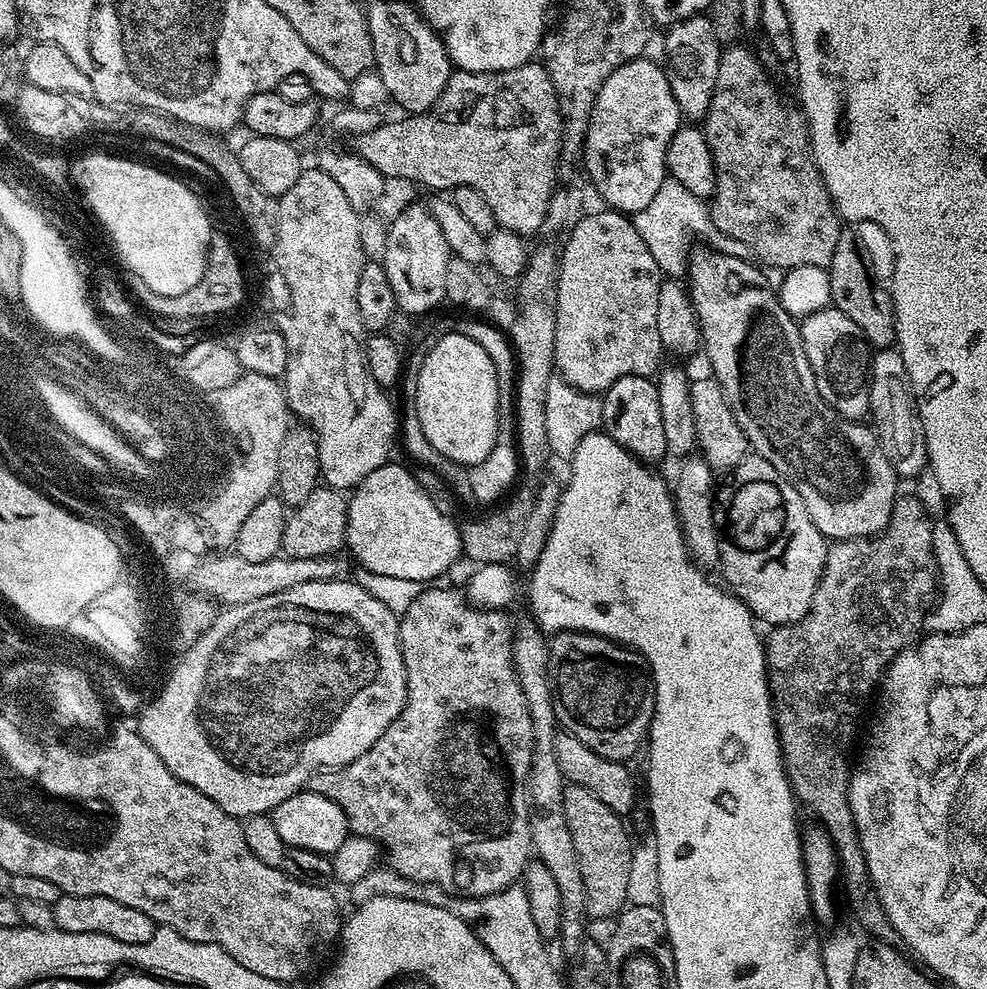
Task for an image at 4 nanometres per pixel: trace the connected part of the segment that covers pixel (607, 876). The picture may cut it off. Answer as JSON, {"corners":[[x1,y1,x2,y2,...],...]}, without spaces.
{"corners":[[577,784,565,787,564,809,566,826,570,826,570,834,574,838,584,889,588,891,587,915,596,920,615,917,629,903,628,887,632,884,632,840,624,829,625,821,610,810,606,802,598,802,590,790]]}

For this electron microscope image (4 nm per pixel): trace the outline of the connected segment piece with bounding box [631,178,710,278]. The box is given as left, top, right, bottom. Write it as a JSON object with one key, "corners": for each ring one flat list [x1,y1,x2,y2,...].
{"corners":[[666,178,658,194,654,194,654,202,650,202,646,210,635,213,631,217,631,222,638,230,638,234,642,234,642,242,646,242,646,250,650,250,654,262,658,262,661,273,668,278,680,278,686,272,684,247,695,232,709,231,710,212,705,201,690,194,690,190,682,186,682,182]]}

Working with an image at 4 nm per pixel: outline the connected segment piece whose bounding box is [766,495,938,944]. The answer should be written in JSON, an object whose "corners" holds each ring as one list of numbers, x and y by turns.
{"corners":[[901,495,892,506,890,522,885,526,884,531,876,536,858,538,857,540,838,540,828,549,828,557,824,563,824,573,818,582,818,590,814,590,814,598,810,602,810,610,796,624,781,624,773,627,769,636,766,636,766,655,768,657,768,688,772,692,772,712,776,715,776,731,780,733,780,749,784,755,784,766,788,769,788,780,792,783,793,793,801,805,804,804,812,811,812,816,817,825,824,829,825,834,836,851,836,862,838,865,838,880,844,883,844,896,848,899,848,908,856,919,856,924,865,932,865,937,872,940,881,940,883,944,896,944,898,937,896,931,886,918,876,891,872,888,872,879,866,866,866,858,862,854,860,839,856,833,852,811,848,805,848,777,850,775,850,760,848,755,852,752,852,743,856,740,856,727,860,724,860,715,868,704,868,699,873,699,878,685,884,675,884,671,898,653,904,651,917,639,916,631,922,628,927,621,929,612,938,595,938,577,936,575,936,559,932,550,932,525,933,517,928,517,924,504,915,500,912,496]]}

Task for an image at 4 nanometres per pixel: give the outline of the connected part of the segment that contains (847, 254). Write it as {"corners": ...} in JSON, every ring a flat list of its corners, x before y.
{"corners":[[848,230,841,231,838,246,834,246,834,258,828,263,830,278,831,307,842,310,873,349,893,347,896,343,896,321,892,315,892,301,887,295,876,292,876,284,864,265,864,256]]}

